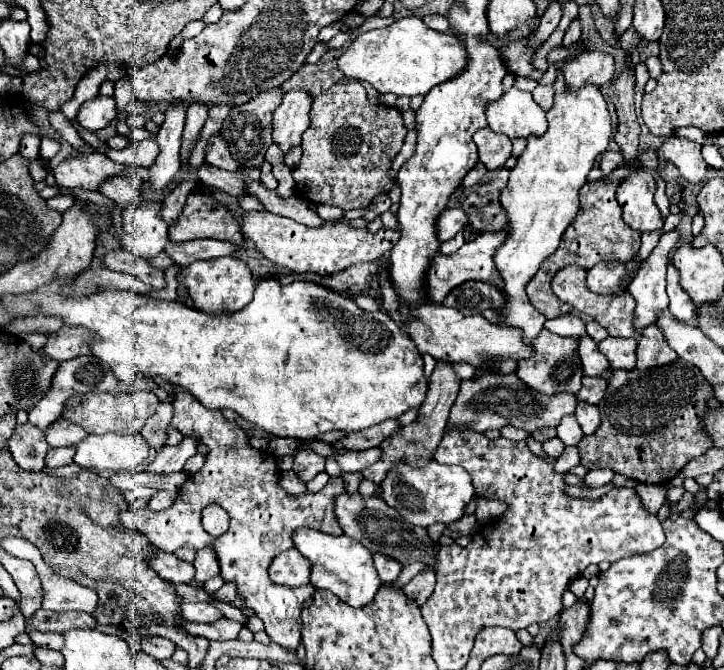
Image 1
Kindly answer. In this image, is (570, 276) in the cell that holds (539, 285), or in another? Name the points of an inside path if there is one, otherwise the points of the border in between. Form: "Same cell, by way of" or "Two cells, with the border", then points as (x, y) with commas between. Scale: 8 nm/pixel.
Two cells, with the border (569, 306), (568, 303), (562, 302), (553, 293), (551, 289), (553, 277), (561, 269), (571, 265), (581, 267), (581, 269), (587, 271)

